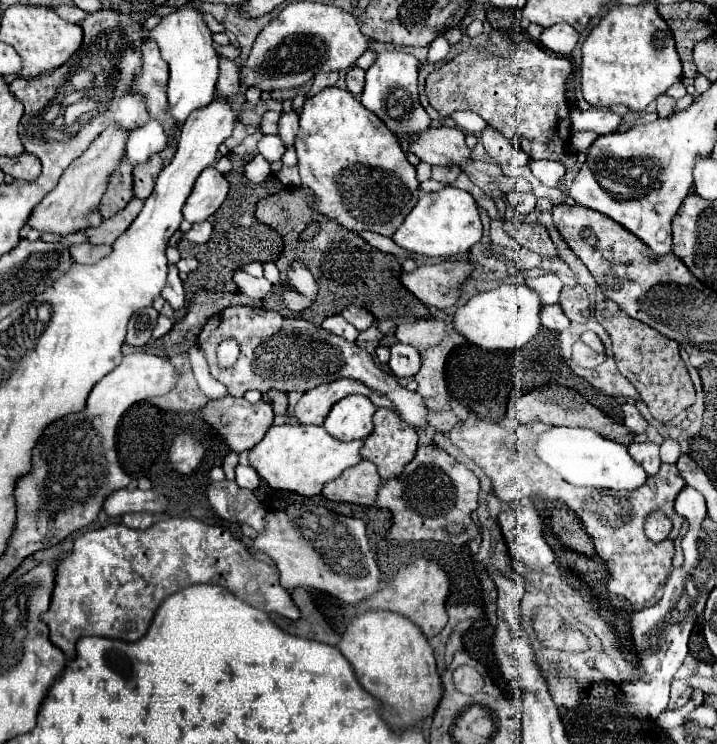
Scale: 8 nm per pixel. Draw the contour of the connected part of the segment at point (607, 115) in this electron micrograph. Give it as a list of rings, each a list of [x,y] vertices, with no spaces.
[[[598,108],[598,110],[586,110],[586,112],[576,112],[570,110],[570,120],[572,120],[572,130],[592,130],[598,136],[602,134],[612,134],[618,130],[622,118],[608,108]]]

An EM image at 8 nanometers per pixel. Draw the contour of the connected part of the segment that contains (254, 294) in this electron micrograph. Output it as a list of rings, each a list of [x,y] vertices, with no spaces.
[[[238,270],[234,274],[234,282],[238,284],[238,290],[250,298],[264,298],[272,292],[272,284],[266,278],[254,278],[244,270]]]

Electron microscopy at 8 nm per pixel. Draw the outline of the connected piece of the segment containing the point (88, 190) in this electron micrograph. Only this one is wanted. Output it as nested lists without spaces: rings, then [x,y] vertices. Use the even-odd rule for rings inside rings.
[[[118,124],[108,126],[90,144],[90,148],[66,168],[58,186],[32,210],[32,216],[30,216],[28,224],[32,228],[40,230],[40,232],[54,232],[54,234],[60,234],[60,236],[66,236],[66,234],[78,232],[78,230],[86,230],[88,228],[86,212],[90,212],[94,206],[98,206],[100,198],[104,196],[110,176],[118,170],[118,166],[124,158],[126,138],[128,138],[126,128],[122,128]]]

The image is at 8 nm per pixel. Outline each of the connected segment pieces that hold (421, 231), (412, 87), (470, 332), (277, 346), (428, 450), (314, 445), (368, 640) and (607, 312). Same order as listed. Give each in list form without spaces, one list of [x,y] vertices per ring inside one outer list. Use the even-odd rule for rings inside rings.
[[[446,186],[438,192],[420,198],[414,210],[406,216],[402,226],[392,236],[392,240],[400,248],[434,258],[466,254],[480,238],[482,238],[482,224],[474,198],[468,192],[454,186]]]
[[[380,52],[376,56],[374,66],[366,70],[366,86],[360,96],[360,102],[364,108],[374,112],[388,126],[388,130],[394,132],[394,136],[400,140],[404,152],[410,150],[408,148],[410,140],[416,134],[430,130],[432,120],[418,100],[418,60],[412,54]]]
[[[500,284],[488,292],[480,292],[460,306],[454,314],[456,330],[472,344],[484,350],[518,350],[526,346],[540,330],[540,296],[520,284]]]
[[[232,306],[206,322],[198,336],[198,348],[204,352],[210,364],[212,378],[222,382],[234,398],[242,398],[248,390],[258,390],[262,394],[268,390],[280,390],[286,394],[294,390],[306,392],[332,380],[352,378],[360,380],[370,390],[384,394],[396,408],[398,416],[414,430],[426,430],[430,426],[426,418],[428,408],[418,392],[406,390],[392,374],[378,368],[366,348],[346,342],[344,338],[338,338],[336,334],[326,332],[322,326],[310,324],[306,320],[284,318],[278,312],[268,312],[264,308]],[[224,338],[236,338],[240,342],[240,358],[228,370],[220,370],[216,366],[216,346]]]
[[[430,444],[418,446],[414,460],[404,466],[404,472],[382,484],[376,506],[392,512],[394,524],[388,534],[392,540],[442,540],[448,544],[464,544],[478,534],[478,526],[472,520],[472,512],[478,506],[478,490],[478,478],[464,464],[456,462],[442,448]],[[448,524],[462,524],[462,532],[450,534],[446,530]]]
[[[282,424],[282,426],[272,426],[266,436],[248,452],[248,460],[250,466],[268,482],[270,488],[276,490],[290,490],[302,496],[318,496],[322,492],[322,486],[330,480],[336,480],[346,468],[356,466],[358,462],[362,462],[362,450],[364,442],[356,440],[356,442],[340,442],[336,438],[332,438],[322,426],[302,426],[302,424]]]
[[[366,610],[354,614],[338,642],[338,650],[352,664],[362,688],[388,706],[384,716],[394,728],[422,722],[442,696],[432,648],[422,630],[402,614],[390,610]]]
[[[604,300],[596,306],[596,320],[612,338],[612,352],[618,370],[622,372],[622,376],[630,380],[630,384],[634,384],[654,420],[658,420],[660,424],[668,424],[680,412],[688,410],[694,404],[696,392],[690,374],[686,370],[686,364],[680,358],[676,340],[670,340],[660,332],[656,332],[654,328],[630,318],[612,300]]]

